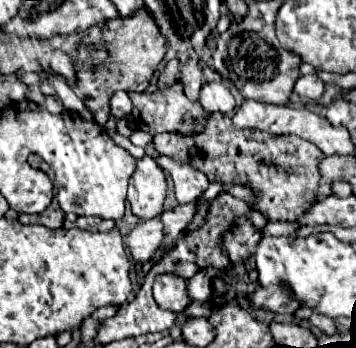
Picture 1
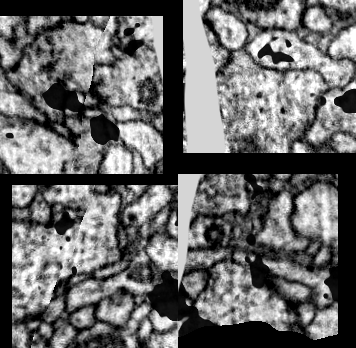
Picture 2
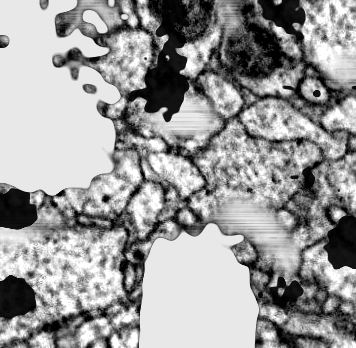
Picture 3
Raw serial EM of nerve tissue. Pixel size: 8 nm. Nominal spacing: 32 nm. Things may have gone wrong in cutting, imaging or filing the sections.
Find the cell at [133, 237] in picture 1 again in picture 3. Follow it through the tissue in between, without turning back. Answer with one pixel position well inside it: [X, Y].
[168, 233]

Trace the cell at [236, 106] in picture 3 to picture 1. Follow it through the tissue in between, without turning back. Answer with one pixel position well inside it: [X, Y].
[215, 98]

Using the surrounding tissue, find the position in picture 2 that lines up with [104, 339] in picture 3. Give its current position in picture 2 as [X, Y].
[92, 303]

